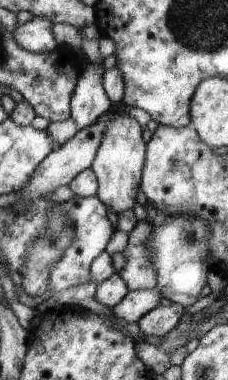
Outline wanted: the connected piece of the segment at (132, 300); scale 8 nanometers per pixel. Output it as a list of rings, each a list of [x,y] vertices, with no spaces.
[[[155,290],[129,291],[126,297],[118,305],[112,308],[112,313],[126,321],[128,325],[138,323],[141,317],[158,307],[164,299]]]

